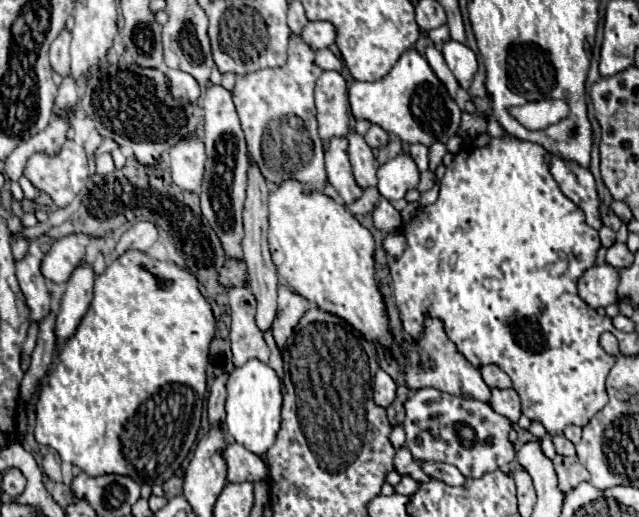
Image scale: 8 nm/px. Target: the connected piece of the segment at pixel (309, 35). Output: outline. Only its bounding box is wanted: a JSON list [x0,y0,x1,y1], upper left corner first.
[301,20,335,50]

